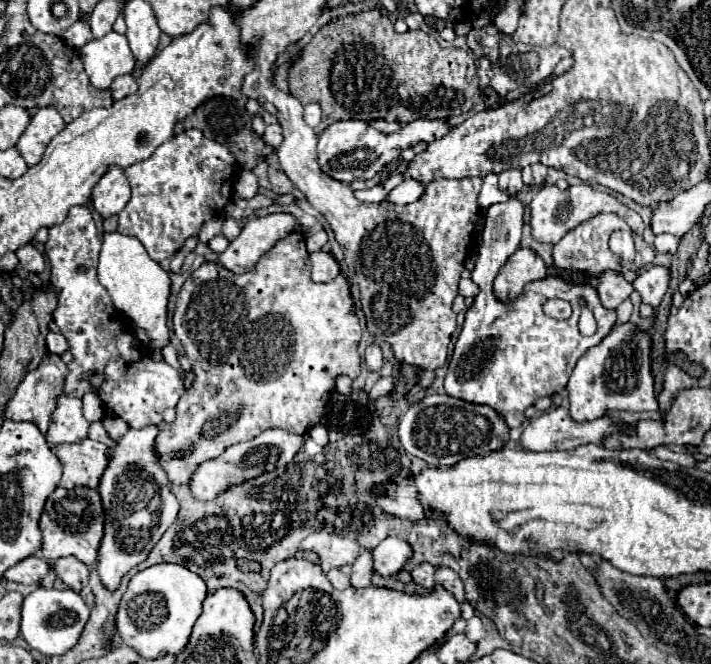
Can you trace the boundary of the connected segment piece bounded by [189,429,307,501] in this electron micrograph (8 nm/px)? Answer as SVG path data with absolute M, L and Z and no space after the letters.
M267 429L251 441L229 447L221 457L213 459L209 463L203 463L193 473L193 479L189 481L193 497L197 497L201 501L215 499L221 491L225 491L225 487L231 487L233 483L243 483L245 479L253 479L265 471L273 471L281 465L287 465L303 449L305 439L307 439L307 435L297 435L297 433L289 433L283 429Z

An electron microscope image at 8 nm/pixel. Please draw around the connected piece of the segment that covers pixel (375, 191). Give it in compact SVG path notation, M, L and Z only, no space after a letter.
M381 185L367 189L367 191L355 191L357 199L361 199L361 201L373 201L373 203L377 203L377 201L384 201L387 194L388 191Z

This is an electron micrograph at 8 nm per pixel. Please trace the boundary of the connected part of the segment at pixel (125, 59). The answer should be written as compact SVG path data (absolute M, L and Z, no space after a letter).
M109 31L103 39L87 43L81 51L81 61L85 73L89 75L93 87L109 89L117 75L131 73L135 69L135 57L125 35Z

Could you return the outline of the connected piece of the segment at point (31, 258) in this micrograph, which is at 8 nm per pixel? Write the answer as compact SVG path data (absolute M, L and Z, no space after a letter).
M27 243L27 245L19 247L19 249L15 251L15 255L17 255L17 259L19 259L19 263L21 263L21 267L23 267L25 271L41 273L41 271L43 271L43 267L45 267L43 255L41 255L41 253L31 245L31 243Z

